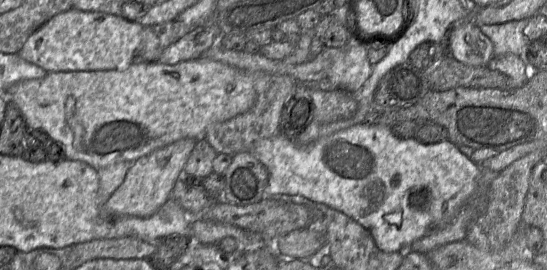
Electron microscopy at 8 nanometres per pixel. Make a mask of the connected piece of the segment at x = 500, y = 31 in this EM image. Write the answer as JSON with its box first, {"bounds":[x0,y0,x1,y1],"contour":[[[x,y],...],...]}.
{"bounds":[479,19,531,65],"contour":[[[521,19],[479,28],[492,41],[495,56],[513,54],[529,65],[527,52],[531,41],[524,35],[527,23],[528,19]]]}

